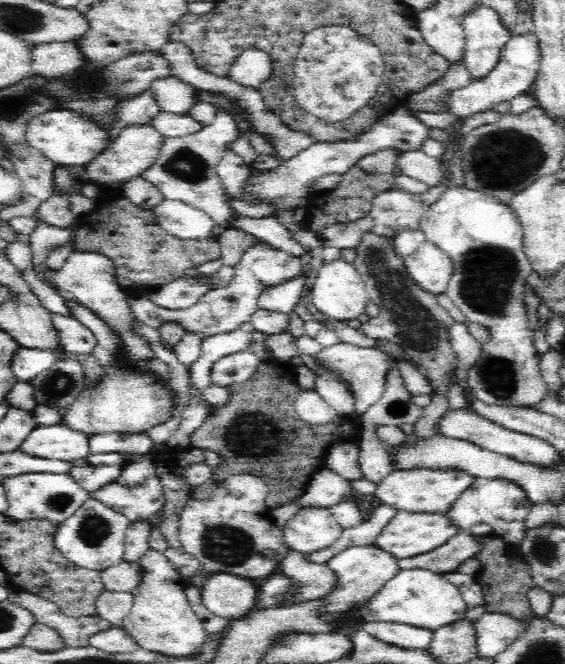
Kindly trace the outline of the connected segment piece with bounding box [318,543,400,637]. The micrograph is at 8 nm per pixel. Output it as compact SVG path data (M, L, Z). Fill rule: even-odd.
M372 544L353 546L336 554L327 564L335 576L335 585L322 597L323 605L319 608L319 618L333 626L333 633L339 636L350 636L362 629L363 617L360 612L366 610L367 602L380 590L390 578L398 574L398 558L375 548Z

